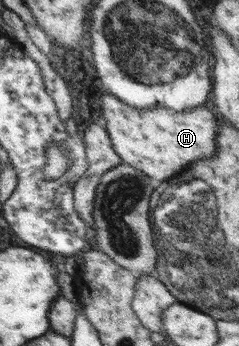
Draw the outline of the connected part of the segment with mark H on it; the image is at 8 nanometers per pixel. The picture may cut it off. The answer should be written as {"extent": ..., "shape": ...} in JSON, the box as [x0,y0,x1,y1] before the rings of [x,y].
{"extent":[100,91,217,183],"shape":[[[103,91],[100,109],[105,118],[113,150],[121,156],[125,164],[160,183],[187,169],[193,161],[209,159],[217,151],[217,120],[206,107],[195,107],[177,113],[167,107],[135,109],[111,93]]]}

